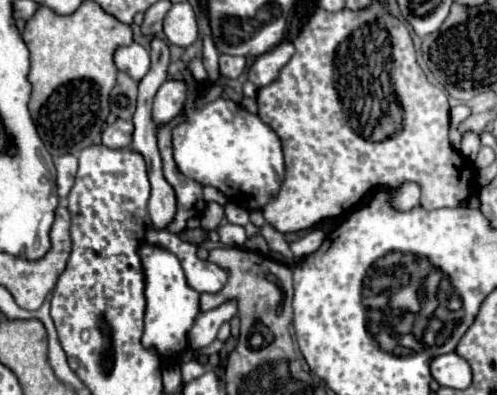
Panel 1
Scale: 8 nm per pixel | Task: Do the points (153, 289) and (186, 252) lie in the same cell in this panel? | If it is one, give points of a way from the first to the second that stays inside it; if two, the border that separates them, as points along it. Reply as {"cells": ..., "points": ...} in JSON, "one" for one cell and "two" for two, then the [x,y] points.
{"cells":"two","points":[[145,242],[159,245],[170,251],[170,253],[174,253],[180,260],[180,265],[188,285],[200,294]]}

